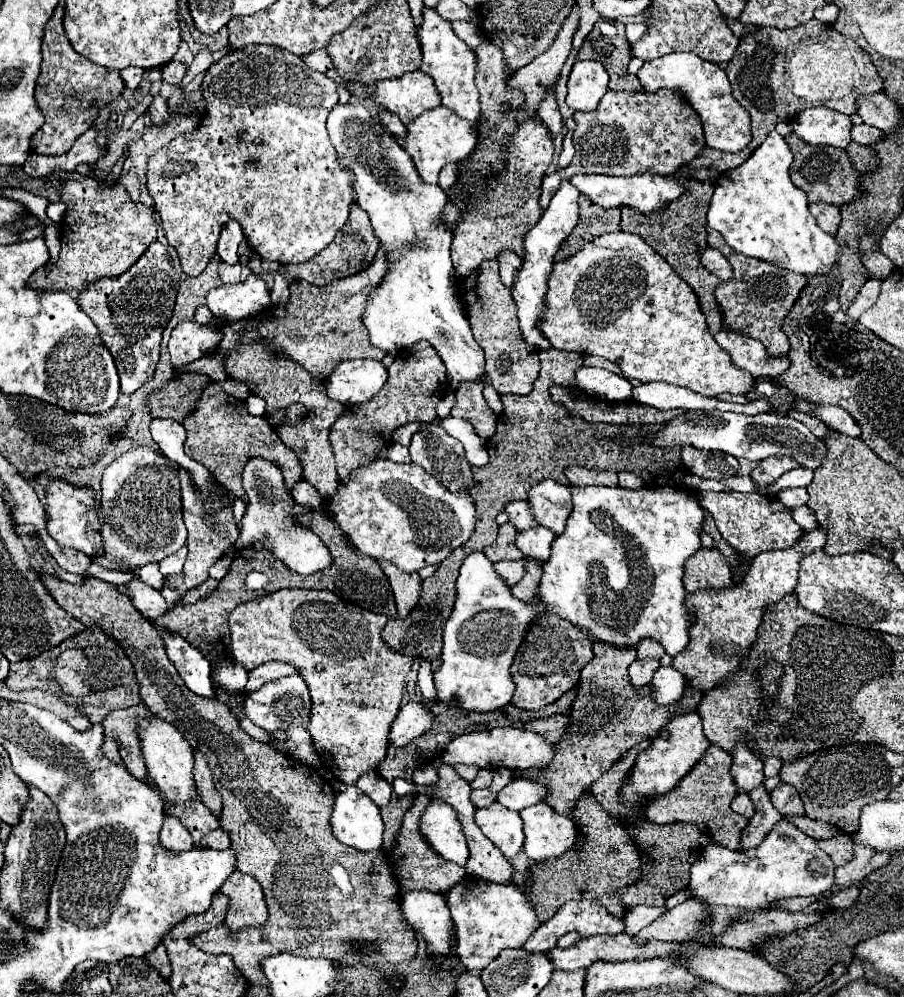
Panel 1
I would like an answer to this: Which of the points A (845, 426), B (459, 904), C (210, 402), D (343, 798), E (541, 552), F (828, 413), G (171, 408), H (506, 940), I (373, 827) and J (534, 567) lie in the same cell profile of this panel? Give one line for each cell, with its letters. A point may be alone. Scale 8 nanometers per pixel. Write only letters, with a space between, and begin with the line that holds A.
A F
B H
C
D I
E
G
J

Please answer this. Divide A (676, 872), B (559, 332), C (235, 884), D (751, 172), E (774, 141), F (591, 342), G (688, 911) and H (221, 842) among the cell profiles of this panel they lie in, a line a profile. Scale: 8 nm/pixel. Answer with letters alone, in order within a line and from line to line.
A
B F
C
D E
G
H

